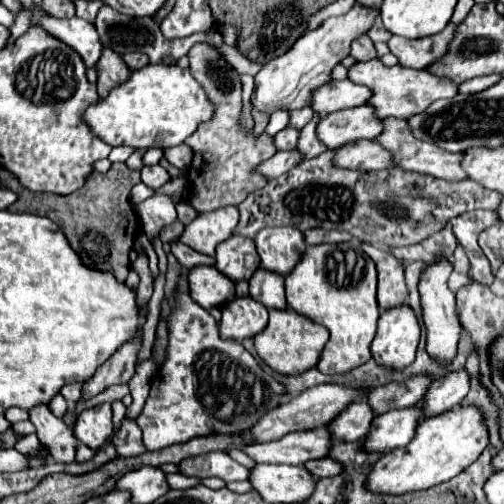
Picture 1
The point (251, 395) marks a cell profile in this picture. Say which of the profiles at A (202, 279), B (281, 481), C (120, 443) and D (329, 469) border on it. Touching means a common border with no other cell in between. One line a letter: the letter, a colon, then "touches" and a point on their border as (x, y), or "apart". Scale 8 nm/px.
A: touches (192, 298)
B: apart
C: touches (141, 434)
D: apart

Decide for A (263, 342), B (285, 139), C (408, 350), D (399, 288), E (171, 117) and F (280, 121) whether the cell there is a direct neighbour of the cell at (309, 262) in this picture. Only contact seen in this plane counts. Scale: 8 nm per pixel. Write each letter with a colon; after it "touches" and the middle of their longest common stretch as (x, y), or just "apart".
A: touches (317, 322)
B: apart
C: touches (375, 335)
D: touches (376, 277)
E: apart
F: apart

